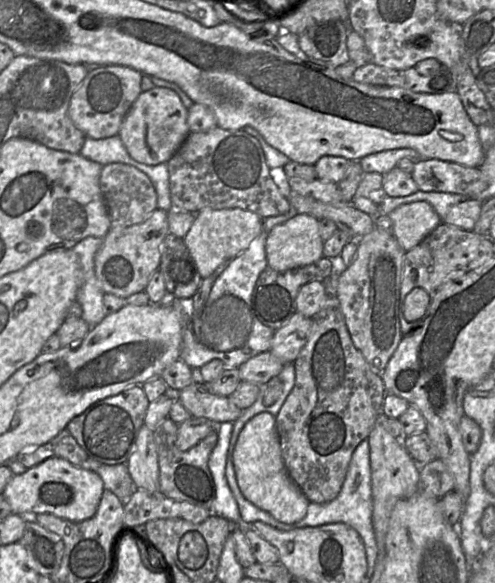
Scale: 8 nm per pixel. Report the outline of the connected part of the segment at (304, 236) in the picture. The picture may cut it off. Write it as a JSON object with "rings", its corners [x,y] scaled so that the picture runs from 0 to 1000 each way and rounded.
{"rings":[[[600,365],[543,398],[537,410],[541,456],[578,465],[630,453],[653,439],[653,419],[644,377]]]}

